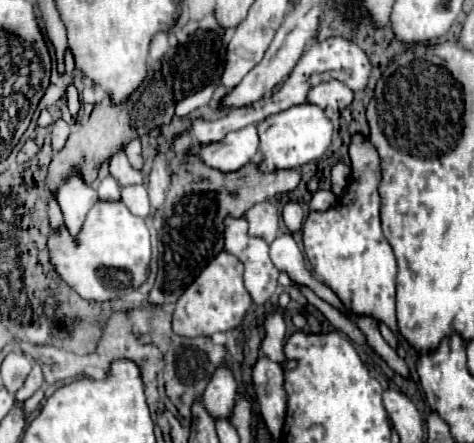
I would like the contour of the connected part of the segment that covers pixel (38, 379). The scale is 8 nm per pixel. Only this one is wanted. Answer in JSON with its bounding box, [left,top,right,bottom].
[16,364,44,402]

